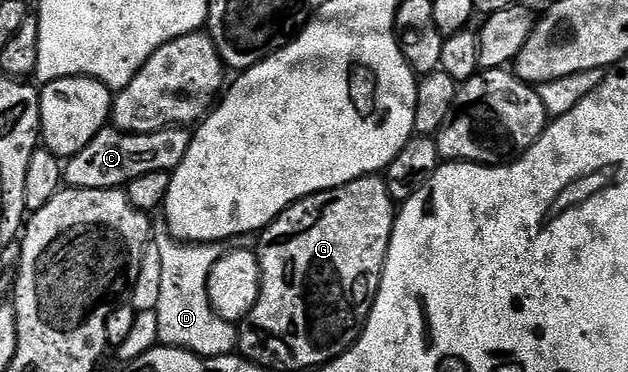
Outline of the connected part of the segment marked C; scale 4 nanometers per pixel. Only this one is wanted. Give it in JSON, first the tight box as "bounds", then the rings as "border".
{"bounds":[62,127,192,189],"border":[[[114,127],[100,131],[77,155],[66,158],[62,180],[73,189],[123,189],[133,179],[153,171],[171,173],[185,159],[192,134],[183,127],[162,129],[156,133],[120,133]]]}

